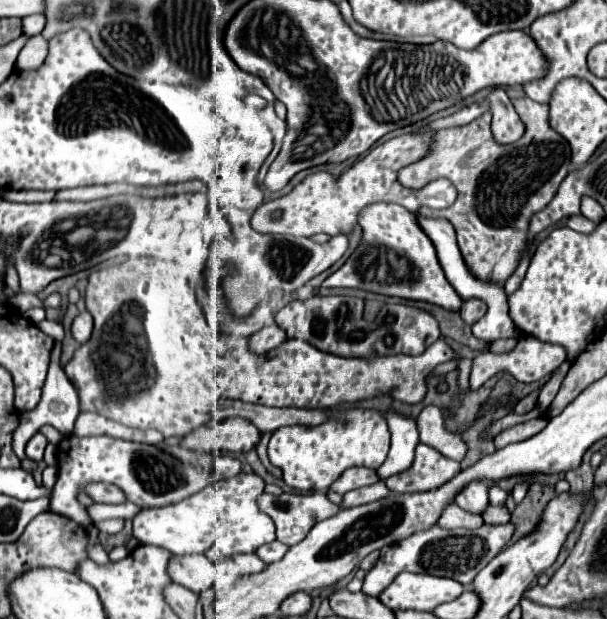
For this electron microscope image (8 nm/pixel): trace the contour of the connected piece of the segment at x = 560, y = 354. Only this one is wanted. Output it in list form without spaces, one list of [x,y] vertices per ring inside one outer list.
[[[522,335],[518,339],[518,345],[508,353],[484,351],[484,353],[474,357],[474,365],[472,365],[472,373],[470,373],[470,389],[474,389],[474,391],[480,389],[498,371],[508,371],[518,381],[524,381],[524,383],[540,381],[542,377],[552,375],[564,361],[566,361],[566,349],[564,347],[558,347],[556,343],[542,343],[540,339],[530,339],[530,335]]]

